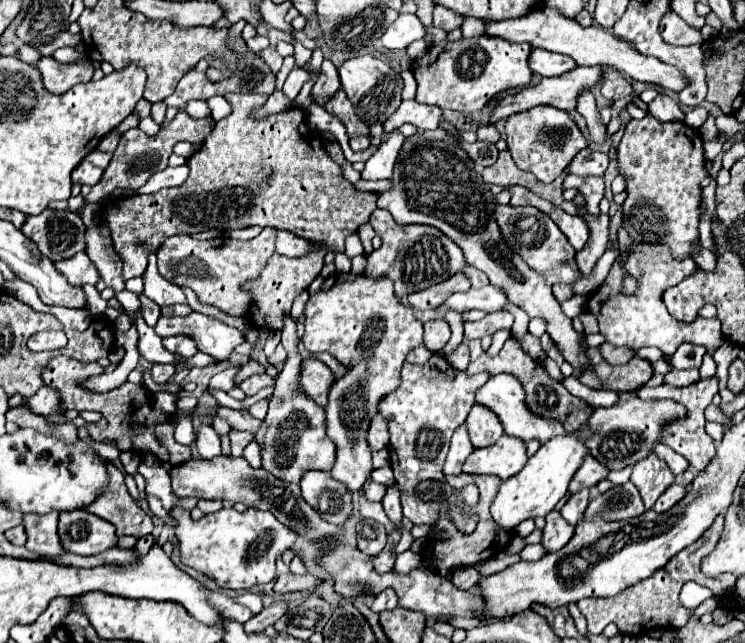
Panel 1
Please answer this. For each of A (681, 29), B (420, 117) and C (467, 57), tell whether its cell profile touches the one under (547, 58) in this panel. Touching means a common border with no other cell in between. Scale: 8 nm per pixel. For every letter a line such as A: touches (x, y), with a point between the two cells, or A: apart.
A: apart
B: apart
C: touches (528, 62)

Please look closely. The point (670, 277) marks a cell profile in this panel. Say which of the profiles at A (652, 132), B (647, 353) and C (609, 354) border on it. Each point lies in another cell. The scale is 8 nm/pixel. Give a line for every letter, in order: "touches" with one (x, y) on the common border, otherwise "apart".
A: touches (665, 247)
B: touches (653, 346)
C: touches (620, 347)

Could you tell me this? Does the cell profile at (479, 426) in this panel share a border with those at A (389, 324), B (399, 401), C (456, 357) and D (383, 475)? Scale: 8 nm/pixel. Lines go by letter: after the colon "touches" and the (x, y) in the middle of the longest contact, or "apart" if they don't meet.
A: apart
B: touches (468, 412)
C: apart
D: apart

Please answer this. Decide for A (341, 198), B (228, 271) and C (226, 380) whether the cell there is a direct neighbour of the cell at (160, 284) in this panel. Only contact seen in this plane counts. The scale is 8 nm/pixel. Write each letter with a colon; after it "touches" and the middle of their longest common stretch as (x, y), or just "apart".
A: touches (148, 262)
B: touches (157, 267)
C: apart

